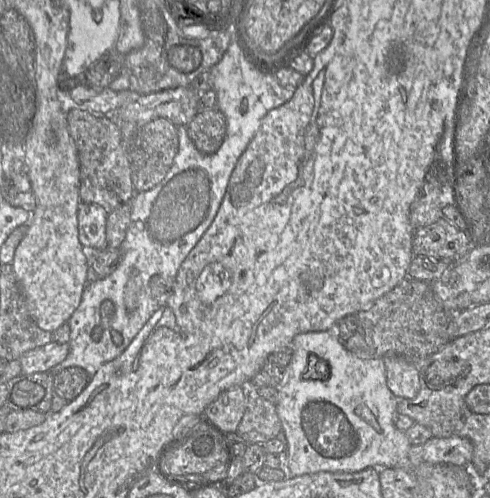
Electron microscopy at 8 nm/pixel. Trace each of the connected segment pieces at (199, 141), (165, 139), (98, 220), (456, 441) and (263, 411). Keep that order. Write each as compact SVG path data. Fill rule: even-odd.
M218 109L199 111L186 129L195 148L202 154L212 155L224 141L226 119Z
M163 118L139 125L128 155L135 192L145 192L159 184L170 170L179 147L177 126Z
M80 202L78 238L86 250L99 251L106 238L107 212L97 204Z
M432 437L421 445L411 445L409 458L413 465L431 463L470 467L473 452L473 443L467 438Z
M256 389L247 391L247 406L237 434L248 444L263 444L282 431L276 405L260 397Z

